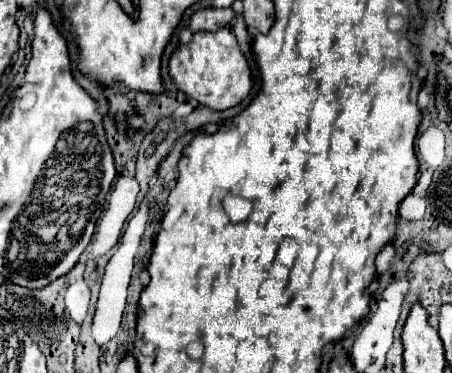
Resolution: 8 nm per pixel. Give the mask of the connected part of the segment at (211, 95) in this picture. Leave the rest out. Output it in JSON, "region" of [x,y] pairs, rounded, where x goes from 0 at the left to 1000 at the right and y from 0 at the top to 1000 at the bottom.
{"region":[[[487,75],[478,86],[434,86],[420,118],[398,123],[381,145],[376,204],[407,252],[469,295],[504,295],[531,279],[558,241],[558,198],[549,166],[509,75]]]}

